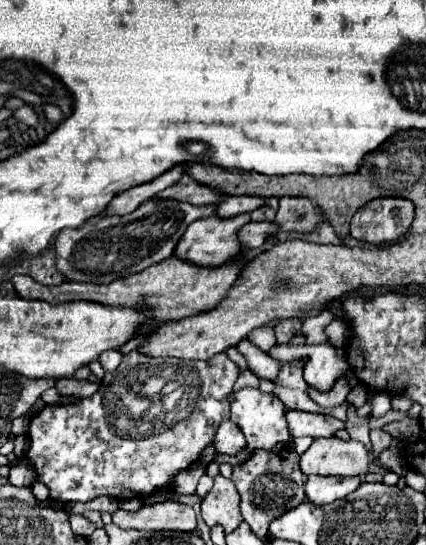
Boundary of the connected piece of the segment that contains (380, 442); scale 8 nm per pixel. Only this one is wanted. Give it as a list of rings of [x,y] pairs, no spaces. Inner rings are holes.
[[[372,429],[370,430],[370,440],[372,442],[372,454],[374,456],[373,463],[377,466],[385,465],[380,461],[379,454],[384,450],[390,447],[392,436],[387,432],[384,432],[382,429]]]

